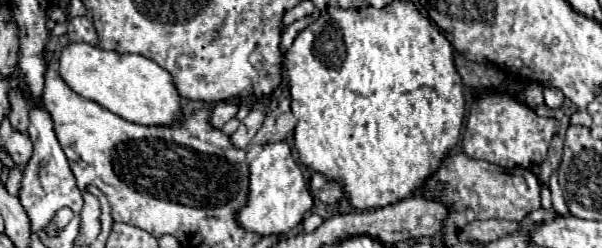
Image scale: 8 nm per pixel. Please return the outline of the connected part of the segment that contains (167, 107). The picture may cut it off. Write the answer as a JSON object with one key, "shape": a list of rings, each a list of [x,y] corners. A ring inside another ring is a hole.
{"shape":[[[69,44],[61,50],[59,74],[77,94],[133,124],[179,126],[183,120],[181,94],[171,74],[145,56],[107,52],[89,44]]]}

